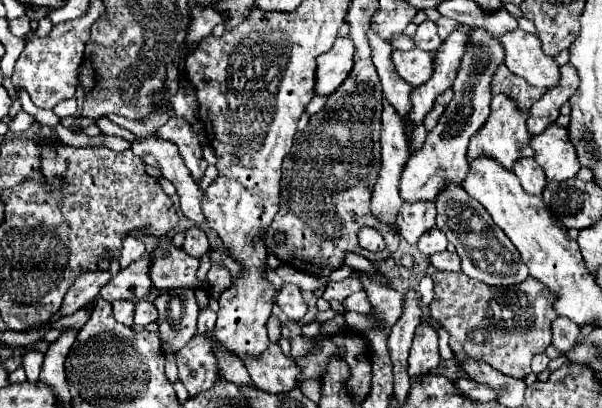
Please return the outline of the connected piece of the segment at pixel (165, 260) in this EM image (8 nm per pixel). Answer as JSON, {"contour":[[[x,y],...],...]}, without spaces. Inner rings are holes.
{"contour":[[[166,237],[160,239],[160,247],[154,251],[156,261],[152,261],[152,283],[156,289],[204,289],[208,293],[210,285],[196,277],[198,259],[176,249]]]}

